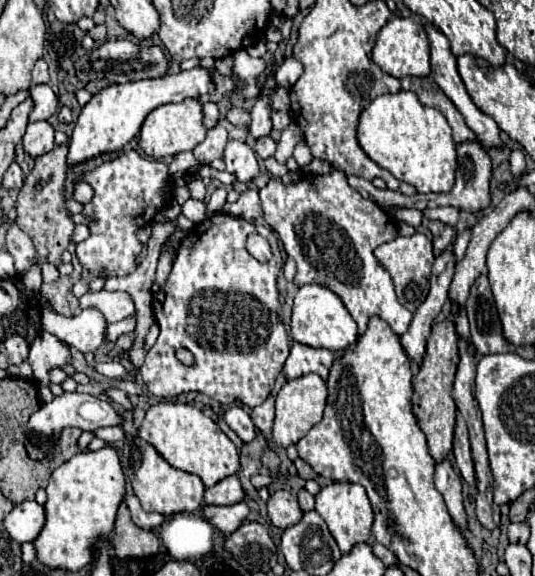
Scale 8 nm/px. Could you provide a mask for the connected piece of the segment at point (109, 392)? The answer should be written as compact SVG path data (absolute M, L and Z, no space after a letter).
M106 388L106 396L110 396L114 402L118 402L118 404L122 404L124 408L130 408L132 410L132 404L130 404L130 400L128 400L128 396L120 390L120 388Z

